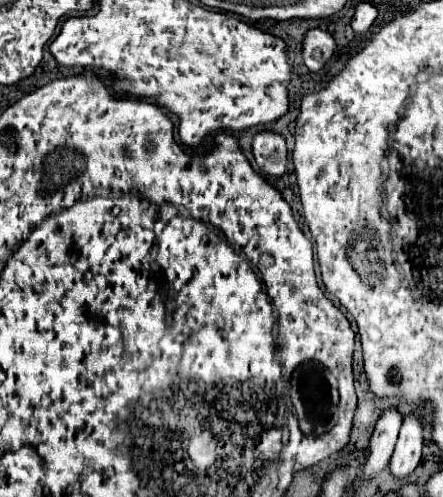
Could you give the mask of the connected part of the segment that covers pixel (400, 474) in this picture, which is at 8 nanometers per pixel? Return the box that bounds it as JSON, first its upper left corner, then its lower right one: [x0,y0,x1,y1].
[390,414,422,480]

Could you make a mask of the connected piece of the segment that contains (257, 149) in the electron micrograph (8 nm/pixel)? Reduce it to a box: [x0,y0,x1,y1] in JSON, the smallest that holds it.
[252,132,286,176]

